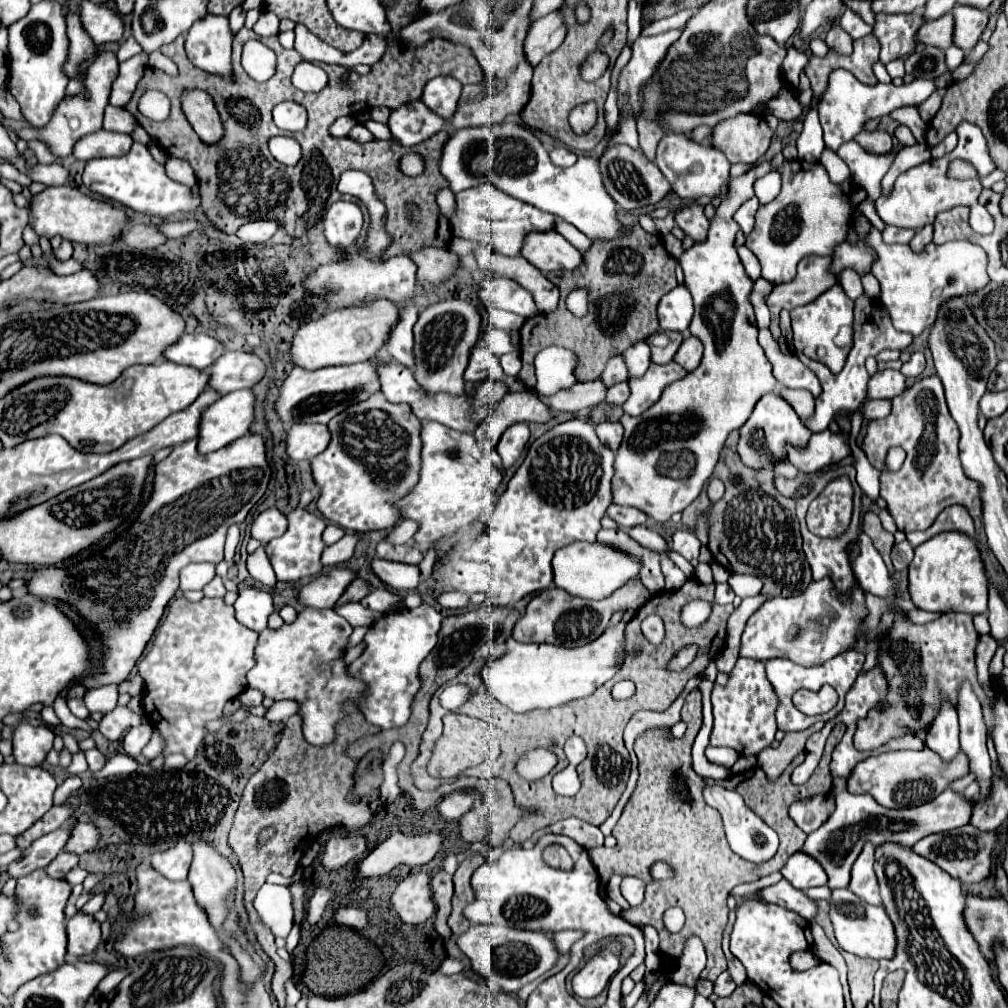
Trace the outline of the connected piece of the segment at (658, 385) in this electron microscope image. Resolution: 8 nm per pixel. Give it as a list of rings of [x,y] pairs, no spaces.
[[[676,362],[670,364],[652,364],[648,368],[648,372],[642,378],[630,378],[630,398],[624,402],[624,412],[630,416],[638,416],[644,410],[648,410],[648,406],[652,406],[654,402],[658,402],[664,386],[680,380],[682,376],[686,376],[688,372],[682,370],[682,366],[678,366]]]

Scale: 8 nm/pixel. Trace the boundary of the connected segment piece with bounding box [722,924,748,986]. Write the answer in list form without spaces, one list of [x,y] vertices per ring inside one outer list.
[[[728,924],[728,928],[724,930],[722,950],[724,950],[724,954],[726,954],[726,960],[728,960],[728,972],[730,972],[732,980],[734,980],[738,986],[742,986],[742,984],[748,980],[748,978],[746,978],[746,970],[744,970],[744,966],[730,954],[730,950],[728,950],[728,936],[730,936],[730,924]]]

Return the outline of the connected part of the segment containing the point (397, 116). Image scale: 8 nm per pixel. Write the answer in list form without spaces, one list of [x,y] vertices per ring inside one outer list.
[[[416,100],[392,110],[388,126],[392,136],[402,146],[416,146],[428,140],[432,134],[438,134],[444,128],[444,120],[432,114],[420,100]]]

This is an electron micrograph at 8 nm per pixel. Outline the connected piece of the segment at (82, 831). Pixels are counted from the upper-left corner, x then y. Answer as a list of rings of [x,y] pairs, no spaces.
[[[76,824],[74,830],[72,830],[72,836],[66,844],[66,850],[68,852],[74,852],[74,854],[84,854],[84,852],[92,852],[98,842],[100,842],[102,834],[98,830],[98,826],[94,824]]]

